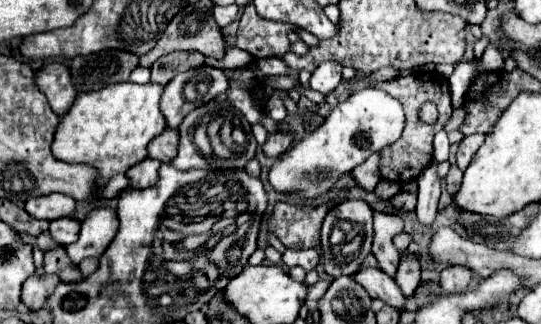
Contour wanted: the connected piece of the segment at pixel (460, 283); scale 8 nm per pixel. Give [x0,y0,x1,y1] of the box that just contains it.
[440,266,472,292]

